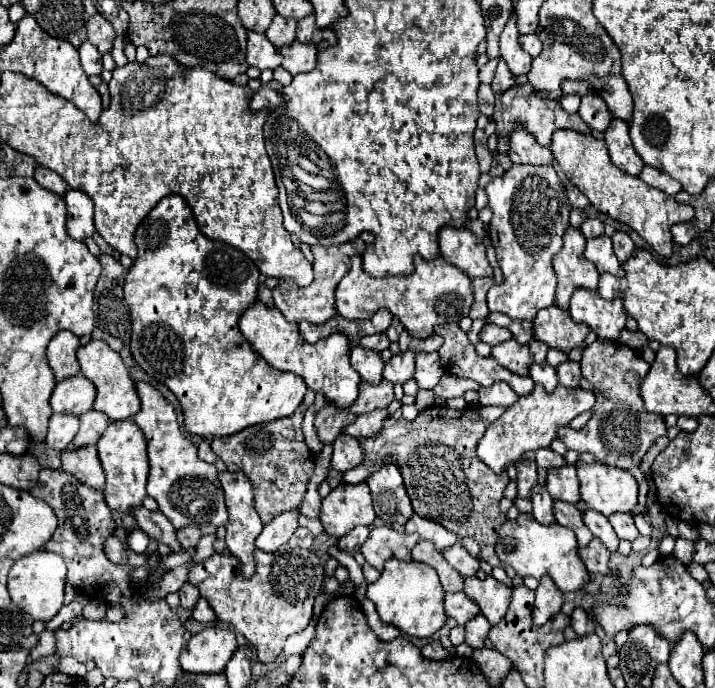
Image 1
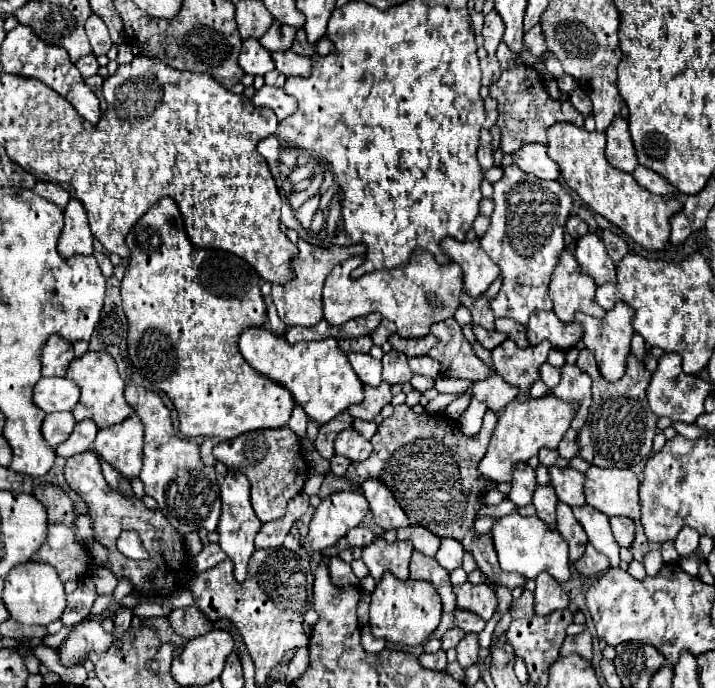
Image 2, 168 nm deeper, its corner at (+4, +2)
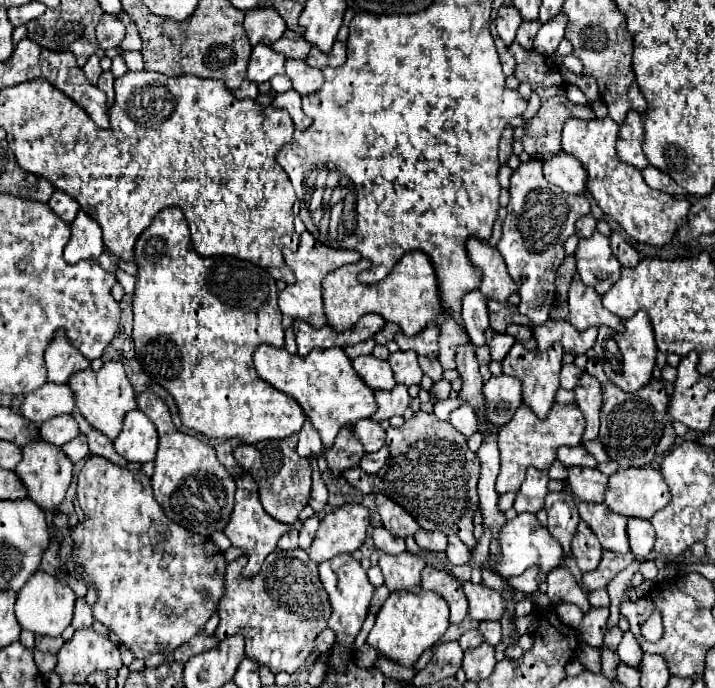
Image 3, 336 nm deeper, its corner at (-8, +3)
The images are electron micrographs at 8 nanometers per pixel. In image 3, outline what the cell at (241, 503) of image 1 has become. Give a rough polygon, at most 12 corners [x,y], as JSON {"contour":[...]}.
{"contour":[[252,475],[236,477],[236,503],[224,529],[244,549],[244,577],[256,575],[292,529],[260,505]]}

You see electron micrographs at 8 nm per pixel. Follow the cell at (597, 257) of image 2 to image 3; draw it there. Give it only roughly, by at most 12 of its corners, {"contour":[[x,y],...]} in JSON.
{"contour":[[580,239],[576,271],[604,295],[620,277],[610,239]]}

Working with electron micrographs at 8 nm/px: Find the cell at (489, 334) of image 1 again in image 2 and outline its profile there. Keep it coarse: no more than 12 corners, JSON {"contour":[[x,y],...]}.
{"contour":[[474,326],[476,340],[492,350],[508,336],[496,330]]}

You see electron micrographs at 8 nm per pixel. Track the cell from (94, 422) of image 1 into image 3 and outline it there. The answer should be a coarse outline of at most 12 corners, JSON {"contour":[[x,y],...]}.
{"contour":[[86,435],[62,445],[72,463],[88,457]]}

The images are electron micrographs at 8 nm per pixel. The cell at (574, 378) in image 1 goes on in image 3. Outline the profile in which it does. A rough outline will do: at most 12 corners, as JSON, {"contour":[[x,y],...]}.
{"contour":[[588,373],[574,389],[586,419],[584,441],[598,437],[602,391]]}

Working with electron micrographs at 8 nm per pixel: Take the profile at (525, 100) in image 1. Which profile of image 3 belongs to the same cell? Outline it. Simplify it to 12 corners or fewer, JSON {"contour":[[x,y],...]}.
{"contour":[[508,47],[520,83],[542,99],[528,119],[524,151],[548,161],[562,151],[562,123],[594,119],[588,105],[566,97],[552,57]]}

